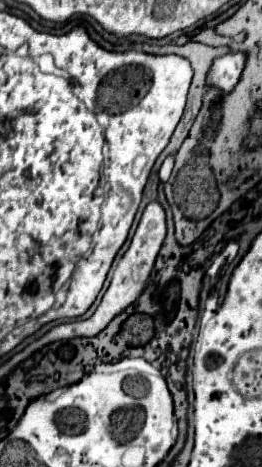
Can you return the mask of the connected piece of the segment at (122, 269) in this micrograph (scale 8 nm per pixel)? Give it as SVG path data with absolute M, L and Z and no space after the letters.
M153 200L145 206L143 210L143 216L139 220L139 226L135 230L135 236L129 244L129 250L123 254L121 262L117 264L115 268L115 274L111 278L111 284L107 288L107 292L103 294L101 298L101 304L99 308L95 310L95 314L87 320L74 320L65 323L58 323L49 332L44 334L39 339L35 340L35 344L31 344L33 350L39 350L41 346L49 344L49 342L55 342L55 340L69 340L69 338L75 338L75 336L95 336L99 330L103 330L103 326L107 326L107 322L111 322L111 318L115 314L119 314L121 310L125 310L131 302L135 302L135 298L141 294L143 286L147 286L147 278L151 274L151 268L155 264L155 258L159 254L159 248L165 240L167 234L166 214L163 210L163 206Z

